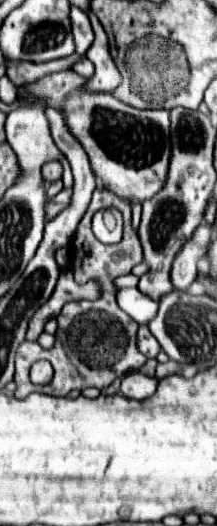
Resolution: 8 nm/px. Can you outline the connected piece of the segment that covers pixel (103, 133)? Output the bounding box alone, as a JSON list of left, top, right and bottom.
[27,71,171,203]

